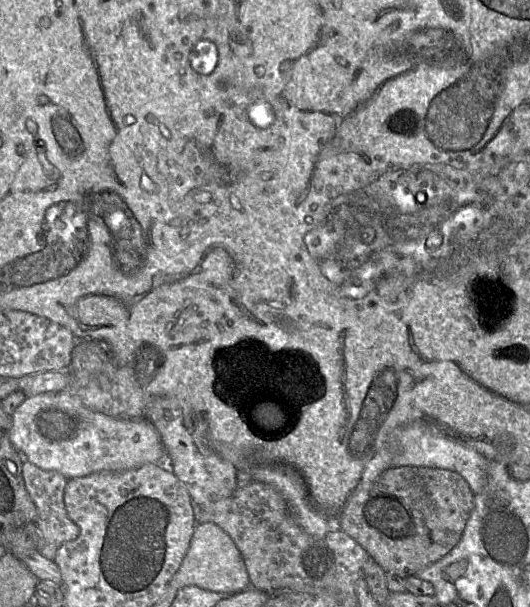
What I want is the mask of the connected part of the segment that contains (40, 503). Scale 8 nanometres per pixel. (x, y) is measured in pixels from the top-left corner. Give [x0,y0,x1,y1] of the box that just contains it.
[22,460,79,561]

